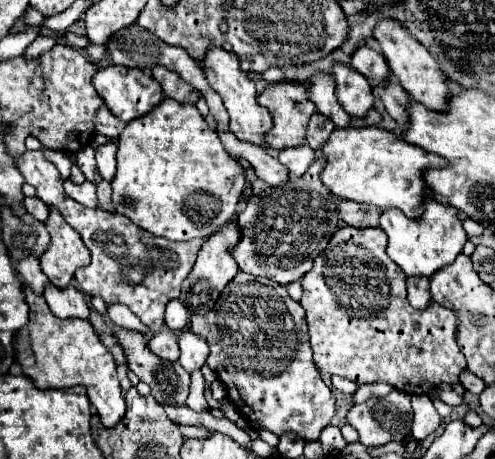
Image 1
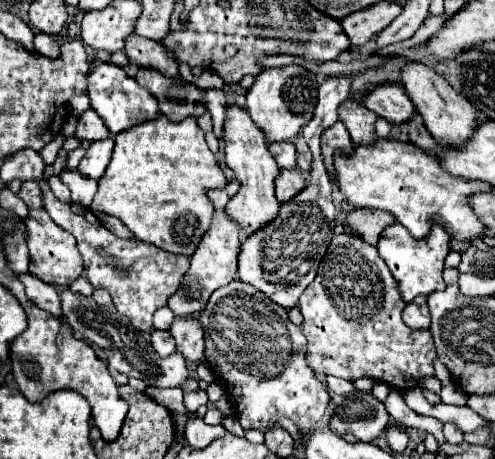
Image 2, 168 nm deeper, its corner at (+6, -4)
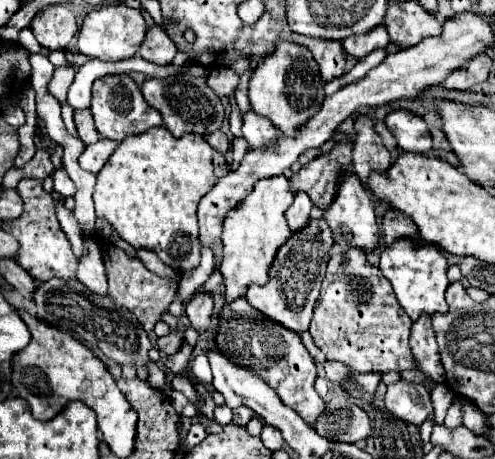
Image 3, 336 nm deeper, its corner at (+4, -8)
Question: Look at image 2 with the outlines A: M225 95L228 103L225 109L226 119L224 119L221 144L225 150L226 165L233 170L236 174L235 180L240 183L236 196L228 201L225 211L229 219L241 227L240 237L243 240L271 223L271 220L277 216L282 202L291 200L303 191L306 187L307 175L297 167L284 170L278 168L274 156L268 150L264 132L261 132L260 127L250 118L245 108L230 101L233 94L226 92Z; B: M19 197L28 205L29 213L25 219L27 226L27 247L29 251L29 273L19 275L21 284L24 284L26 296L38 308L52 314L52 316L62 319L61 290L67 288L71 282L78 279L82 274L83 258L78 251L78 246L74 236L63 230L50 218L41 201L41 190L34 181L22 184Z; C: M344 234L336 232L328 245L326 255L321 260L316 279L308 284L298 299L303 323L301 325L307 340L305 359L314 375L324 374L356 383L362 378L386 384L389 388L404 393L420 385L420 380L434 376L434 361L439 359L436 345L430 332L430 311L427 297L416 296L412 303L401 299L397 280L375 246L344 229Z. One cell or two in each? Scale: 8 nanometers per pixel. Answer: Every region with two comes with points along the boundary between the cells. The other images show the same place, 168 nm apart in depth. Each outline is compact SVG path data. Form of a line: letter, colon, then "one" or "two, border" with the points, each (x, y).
A: two, border (281, 170), (274, 178), (274, 194), (280, 203)
B: two, border (28, 273), (44, 281), (60, 288)
C: two, border (405, 303), (401, 310), (401, 319), (413, 329), (428, 329)

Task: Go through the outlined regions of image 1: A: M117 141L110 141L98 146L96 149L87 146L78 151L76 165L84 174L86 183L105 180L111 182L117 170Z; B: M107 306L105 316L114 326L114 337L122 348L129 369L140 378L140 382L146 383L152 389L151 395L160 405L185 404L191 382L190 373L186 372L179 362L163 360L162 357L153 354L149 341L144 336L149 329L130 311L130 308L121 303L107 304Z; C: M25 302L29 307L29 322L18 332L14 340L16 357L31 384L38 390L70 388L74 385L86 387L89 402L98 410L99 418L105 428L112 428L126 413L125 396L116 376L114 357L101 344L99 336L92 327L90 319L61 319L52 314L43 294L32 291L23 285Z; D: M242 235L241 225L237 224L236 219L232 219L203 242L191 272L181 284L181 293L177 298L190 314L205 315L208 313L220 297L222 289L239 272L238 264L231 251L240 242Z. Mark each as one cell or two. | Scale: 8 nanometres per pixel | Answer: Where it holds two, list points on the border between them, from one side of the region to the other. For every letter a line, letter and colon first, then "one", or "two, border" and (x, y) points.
A: two, border (95, 149), (95, 171), (100, 179)
B: two, border (114, 326), (117, 324), (121, 327), (133, 328), (143, 333)
C: one
D: one

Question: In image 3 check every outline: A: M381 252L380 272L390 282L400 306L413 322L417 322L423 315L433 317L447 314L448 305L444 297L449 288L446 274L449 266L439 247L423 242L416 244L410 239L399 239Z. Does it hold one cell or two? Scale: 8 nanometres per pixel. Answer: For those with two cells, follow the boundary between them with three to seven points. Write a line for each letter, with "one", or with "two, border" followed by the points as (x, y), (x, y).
A: one

